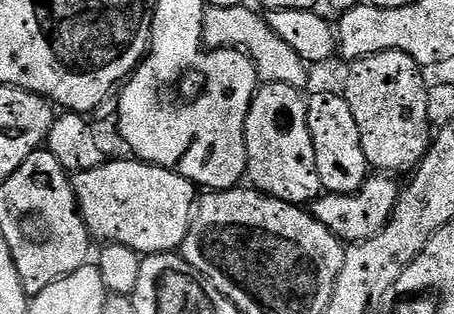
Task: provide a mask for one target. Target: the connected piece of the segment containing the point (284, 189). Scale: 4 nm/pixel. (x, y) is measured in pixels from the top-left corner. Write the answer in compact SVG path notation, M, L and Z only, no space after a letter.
M264 83L262 87L256 91L255 97L253 97L251 105L249 106L249 114L245 118L245 154L247 155L246 179L250 181L258 191L263 192L266 196L272 196L273 198L284 200L290 204L307 206L319 199L323 192L323 187L321 186L321 178L317 178L317 158L313 154L313 138L309 134L309 126L307 125L307 100L303 95L304 93L300 91L300 89L294 88L293 86L285 86L284 84Z

